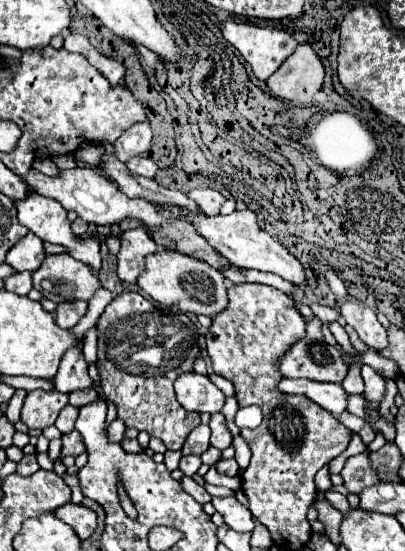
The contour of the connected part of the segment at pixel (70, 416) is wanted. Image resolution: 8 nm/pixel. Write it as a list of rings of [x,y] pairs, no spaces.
[[[67,404],[65,408],[61,408],[61,412],[59,412],[59,418],[57,418],[55,426],[61,430],[61,434],[67,434],[67,432],[71,432],[71,430],[73,430],[75,420],[77,420],[77,408],[75,408],[75,406],[71,406],[71,404]]]

